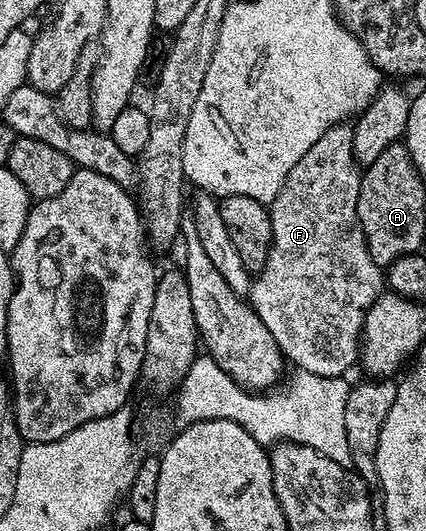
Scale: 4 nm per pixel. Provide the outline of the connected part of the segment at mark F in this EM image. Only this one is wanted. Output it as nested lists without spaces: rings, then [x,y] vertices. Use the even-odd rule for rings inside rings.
[[[352,125],[333,126],[311,144],[307,156],[291,168],[283,188],[268,207],[273,239],[265,266],[252,279],[247,295],[253,311],[277,341],[282,355],[288,361],[290,358],[298,371],[319,377],[342,377],[349,374],[353,365],[358,365],[361,329],[369,310],[383,293],[382,267],[371,260],[367,240],[357,224],[361,175],[353,156]]]

